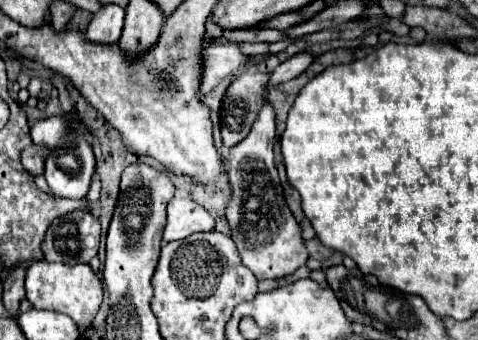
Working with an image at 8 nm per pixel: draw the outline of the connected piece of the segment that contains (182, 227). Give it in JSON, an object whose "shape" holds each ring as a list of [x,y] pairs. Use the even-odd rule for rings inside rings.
{"shape":[[[174,197],[168,203],[168,223],[164,229],[164,243],[186,239],[192,233],[212,231],[214,217],[190,197]]]}

